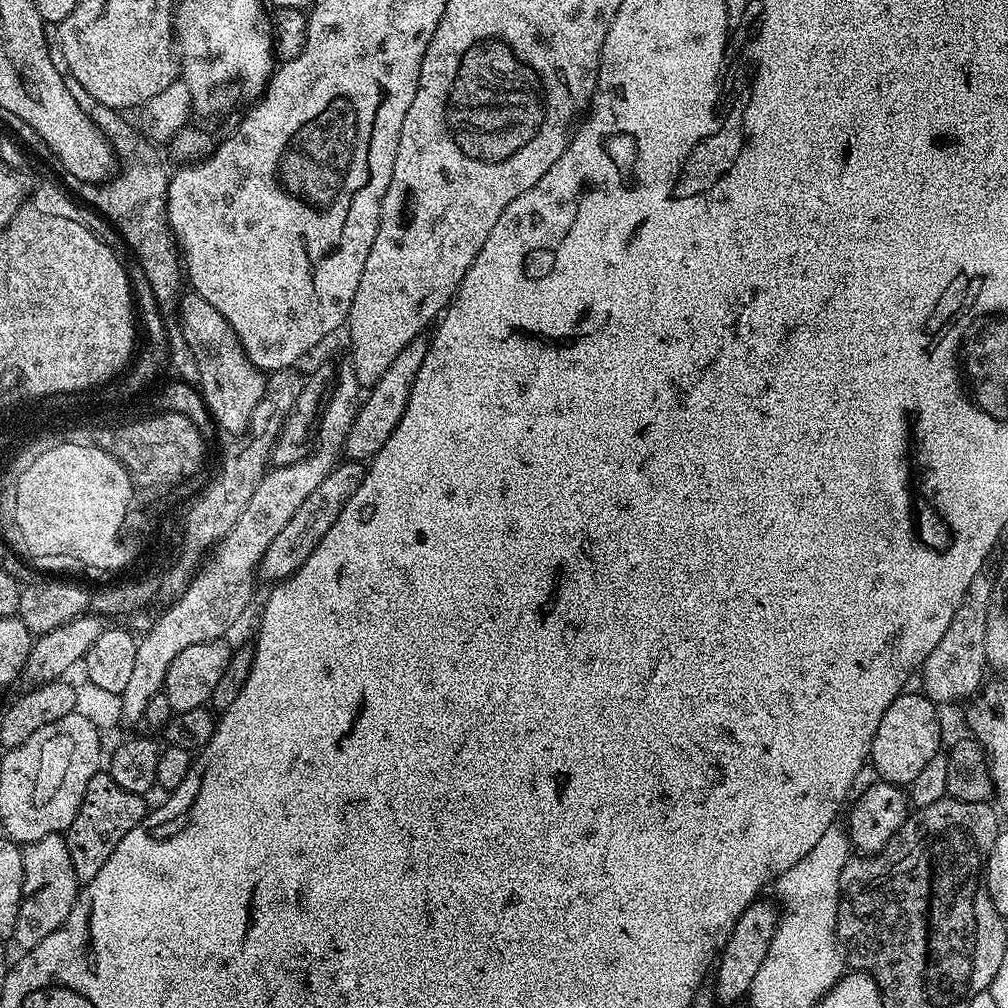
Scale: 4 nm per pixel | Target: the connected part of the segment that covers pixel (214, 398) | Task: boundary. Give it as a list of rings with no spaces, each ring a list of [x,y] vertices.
[[[191,290],[185,292],[178,300],[178,323],[198,364],[200,392],[208,403],[212,419],[223,431],[225,428],[228,432],[247,433],[254,408],[264,396],[265,373],[248,361],[226,318],[222,318],[222,314],[218,314],[218,310],[214,310],[206,298]]]

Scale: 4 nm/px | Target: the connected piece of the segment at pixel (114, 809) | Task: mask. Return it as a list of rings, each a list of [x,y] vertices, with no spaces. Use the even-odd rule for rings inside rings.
[[[101,770],[90,778],[86,786],[86,794],[82,798],[82,806],[70,822],[66,833],[68,849],[70,850],[70,862],[74,866],[74,874],[81,885],[88,884],[106,866],[106,858],[118,850],[118,842],[138,826],[146,815],[144,808],[145,797],[139,792],[127,792],[114,782],[114,778],[107,771]]]

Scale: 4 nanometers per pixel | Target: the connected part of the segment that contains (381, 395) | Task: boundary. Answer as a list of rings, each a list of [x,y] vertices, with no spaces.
[[[424,338],[410,342],[410,346],[406,346],[406,350],[402,350],[402,354],[394,358],[394,362],[390,362],[386,374],[382,374],[382,378],[378,378],[378,382],[371,385],[369,392],[372,393],[369,396],[367,393],[363,397],[360,409],[356,412],[350,428],[350,434],[346,436],[343,455],[349,461],[371,461],[372,457],[378,454],[378,450],[386,446],[386,438],[394,434],[398,422],[404,416],[414,386],[414,378],[418,378],[418,370],[422,370],[422,362],[428,353],[428,345],[429,341]]]

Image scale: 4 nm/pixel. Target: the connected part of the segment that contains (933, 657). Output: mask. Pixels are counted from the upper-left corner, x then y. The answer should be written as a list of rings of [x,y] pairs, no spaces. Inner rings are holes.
[[[987,571],[974,574],[974,582],[966,586],[966,598],[962,598],[962,606],[958,606],[954,618],[950,618],[946,634],[942,634],[942,642],[938,642],[938,646],[934,646],[934,650],[930,650],[930,654],[924,660],[922,692],[937,705],[952,704],[955,700],[967,701],[985,683],[984,668],[986,669],[988,664],[986,618],[990,610],[992,582],[993,577]]]

